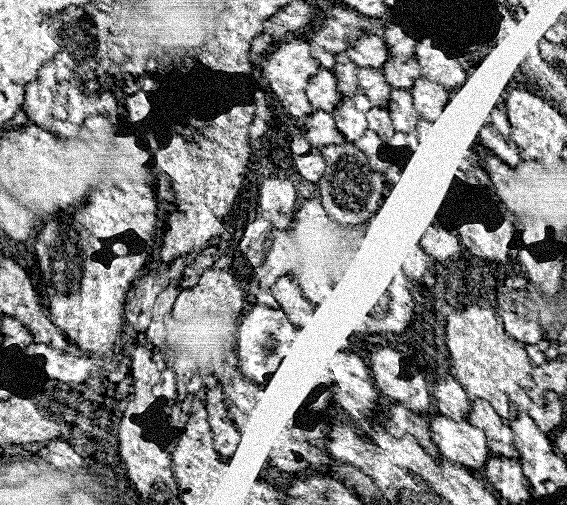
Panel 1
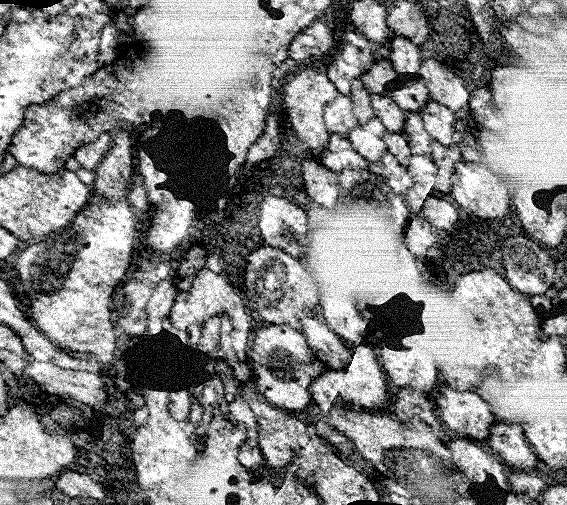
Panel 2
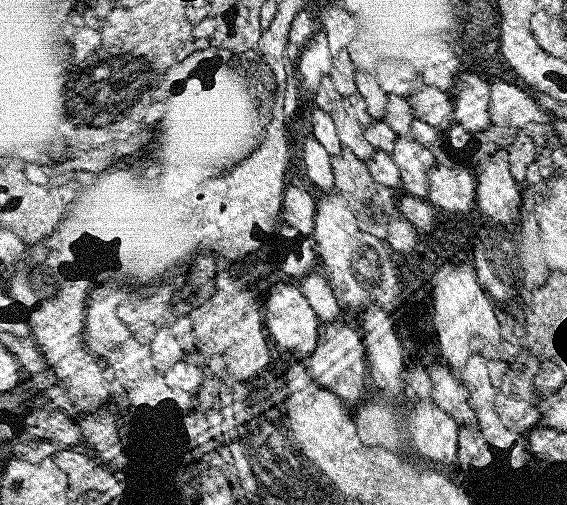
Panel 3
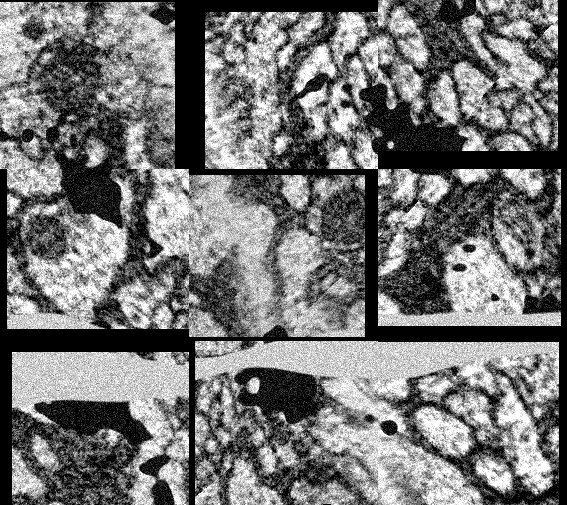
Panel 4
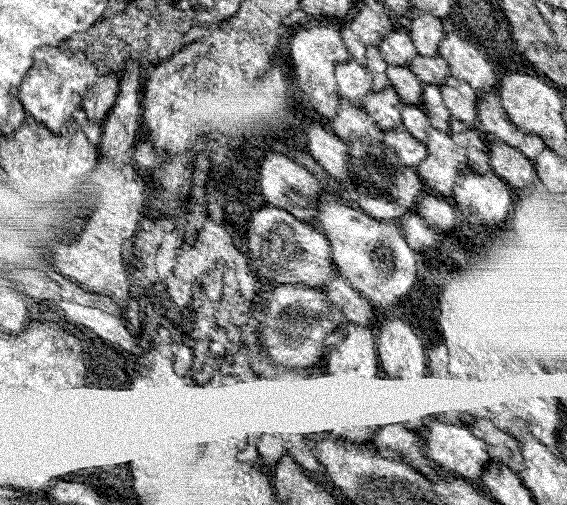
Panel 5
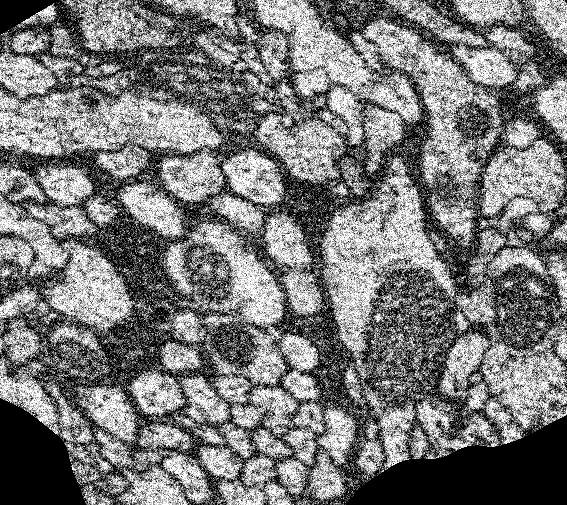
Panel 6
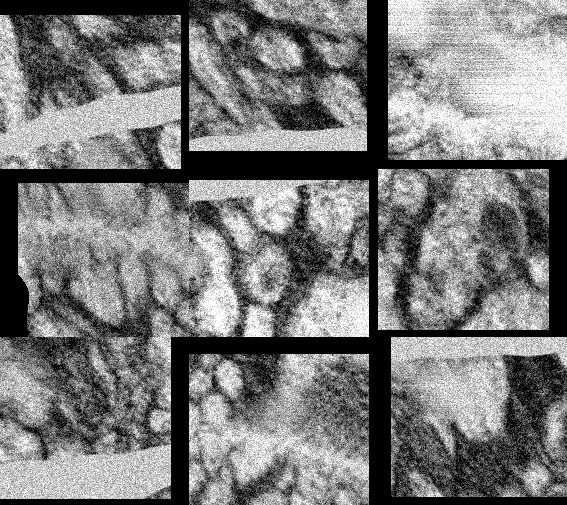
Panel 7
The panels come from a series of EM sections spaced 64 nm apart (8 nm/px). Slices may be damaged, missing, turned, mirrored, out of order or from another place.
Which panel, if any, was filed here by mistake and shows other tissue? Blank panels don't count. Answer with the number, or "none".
none

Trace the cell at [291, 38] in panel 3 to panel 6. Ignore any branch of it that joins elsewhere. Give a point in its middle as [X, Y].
[369, 459]

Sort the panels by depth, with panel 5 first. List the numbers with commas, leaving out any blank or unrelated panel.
5, 2, 1, 4, 7, 6, 3

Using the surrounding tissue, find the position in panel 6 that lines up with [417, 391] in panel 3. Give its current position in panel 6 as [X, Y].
[106, 206]

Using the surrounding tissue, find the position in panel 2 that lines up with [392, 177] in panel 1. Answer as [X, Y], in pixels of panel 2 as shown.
[413, 199]

